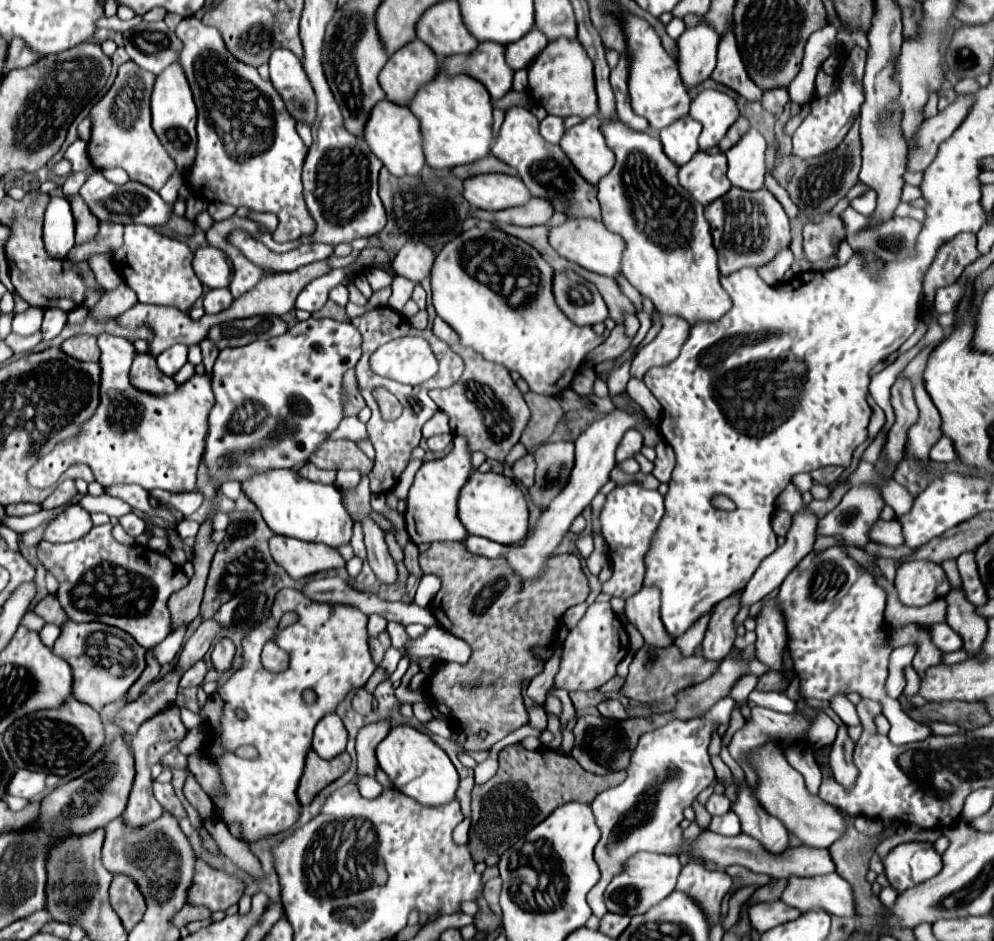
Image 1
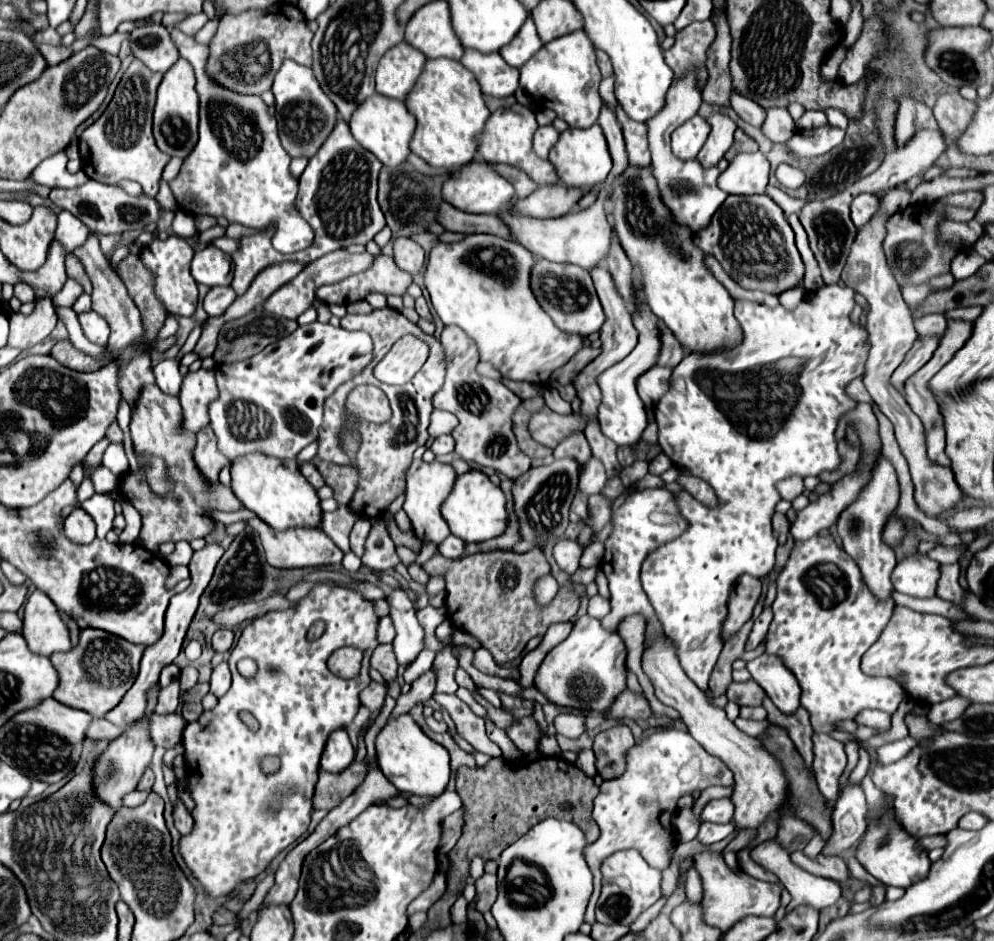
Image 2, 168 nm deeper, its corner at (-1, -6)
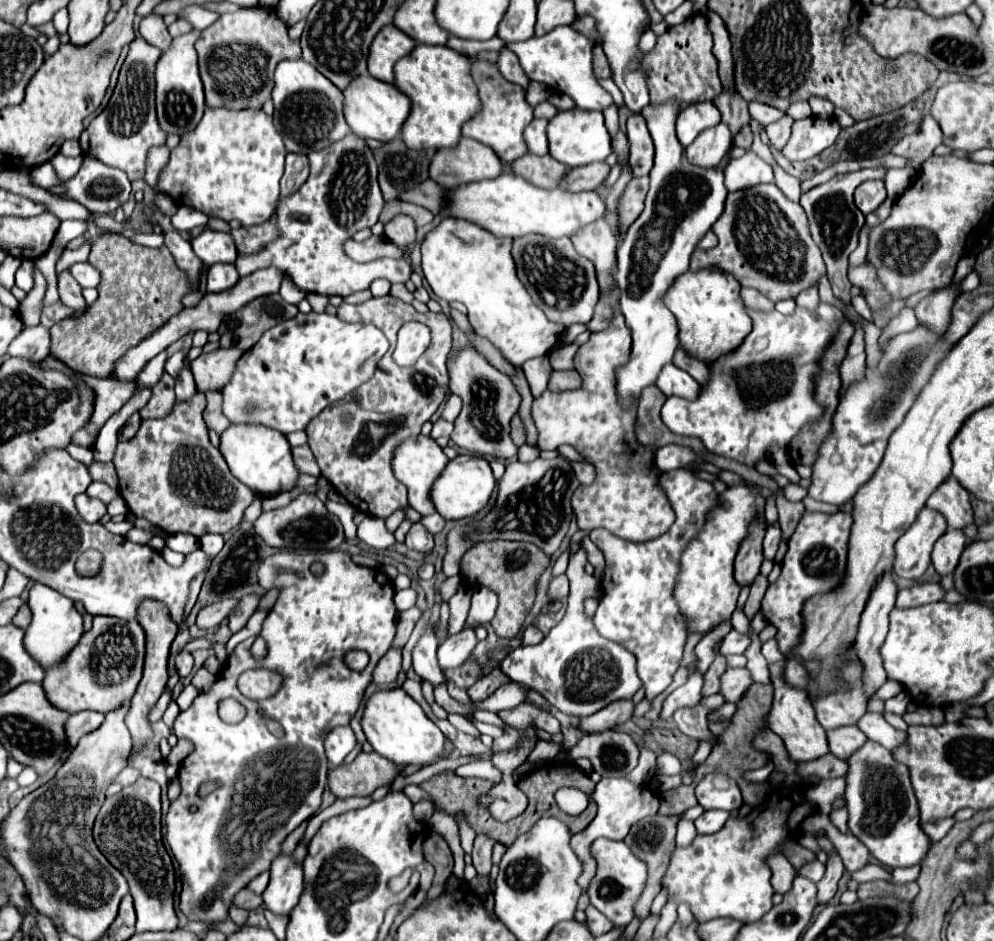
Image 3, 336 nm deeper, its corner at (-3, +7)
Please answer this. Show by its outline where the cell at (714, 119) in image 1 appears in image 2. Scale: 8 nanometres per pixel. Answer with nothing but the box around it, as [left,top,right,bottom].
[697,112,737,168]

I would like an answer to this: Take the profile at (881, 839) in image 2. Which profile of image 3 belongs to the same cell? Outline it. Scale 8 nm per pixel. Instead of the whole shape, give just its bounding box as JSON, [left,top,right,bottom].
[843,741,931,869]

